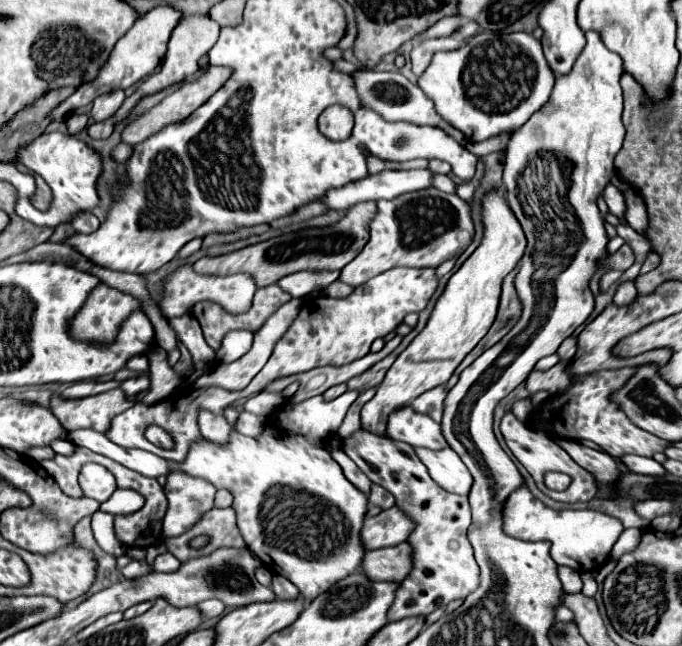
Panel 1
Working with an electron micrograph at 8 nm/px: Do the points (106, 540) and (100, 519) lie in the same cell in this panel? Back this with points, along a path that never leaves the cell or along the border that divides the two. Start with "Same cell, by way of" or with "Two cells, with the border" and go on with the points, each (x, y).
Same cell, by way of (102, 530)

